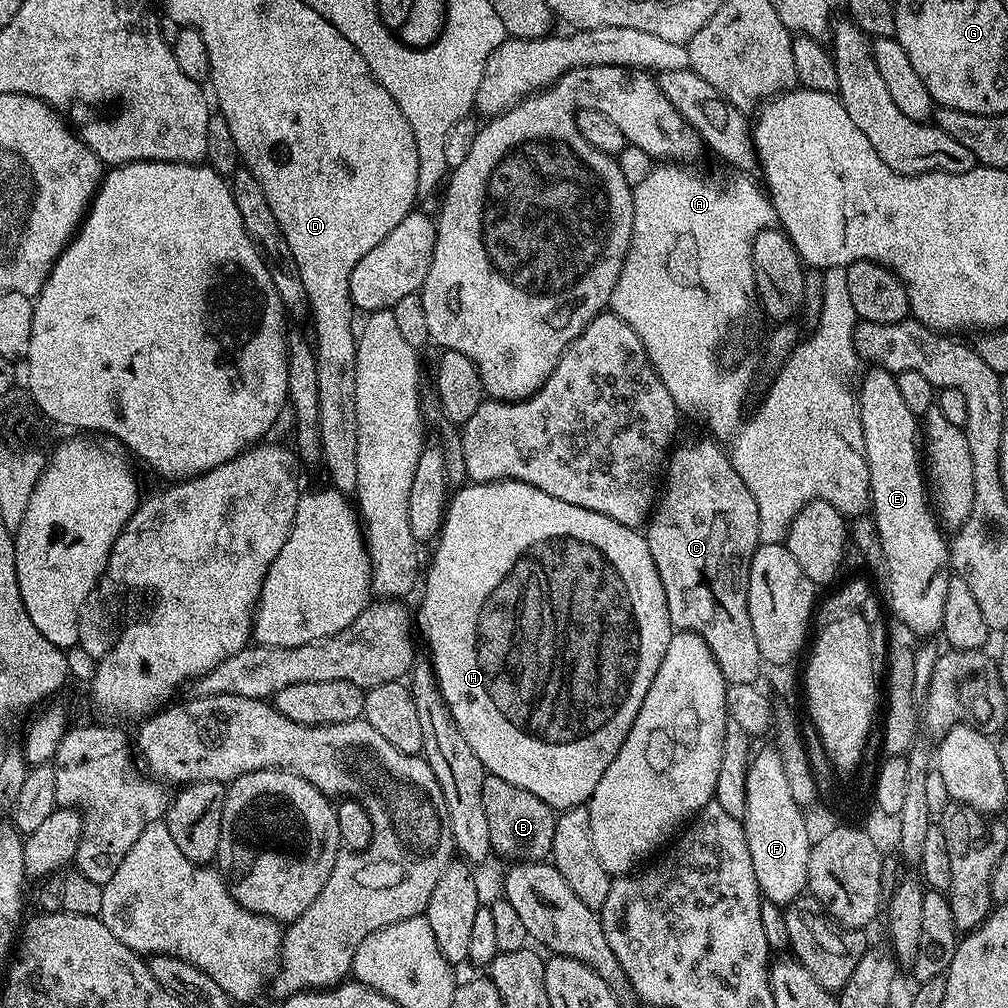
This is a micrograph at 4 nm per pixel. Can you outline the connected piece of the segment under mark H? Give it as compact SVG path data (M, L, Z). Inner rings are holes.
M507 479L492 480L488 484L468 482L453 491L434 547L432 561L429 564L427 561L426 575L422 580L424 597L420 600L418 632L428 643L427 655L436 672L436 682L454 722L458 722L458 730L462 730L462 738L466 738L466 742L470 742L470 750L478 754L485 773L502 778L522 790L530 790L530 794L542 798L542 802L549 804L553 810L587 805L606 766L614 762L614 754L618 754L626 734L630 734L630 726L634 726L634 718L638 718L642 698L646 698L646 690L650 690L650 682L654 682L654 674L658 674L666 646L674 635L666 610L662 578L658 578L654 558L650 558L647 539L637 529L622 526L622 522L614 522L614 518L606 514L598 514L582 506L570 506L570 502L550 498L550 494L526 482Z

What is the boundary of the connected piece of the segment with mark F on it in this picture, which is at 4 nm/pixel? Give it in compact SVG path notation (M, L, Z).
M768 746L748 761L746 773L746 810L742 817L746 846L750 850L750 862L754 862L754 878L760 887L761 897L781 906L787 906L803 897L808 886L808 867L813 837L808 837L808 824L804 821L805 809L794 802L790 785L786 782L786 770L782 770L782 758L775 747Z

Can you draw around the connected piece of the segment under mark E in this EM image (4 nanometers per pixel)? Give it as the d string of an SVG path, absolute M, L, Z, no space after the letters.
M875 366L867 370L869 372L865 374L860 388L858 387L858 403L864 439L864 457L870 470L870 512L876 519L887 561L888 600L886 598L886 604L889 609L892 607L893 614L904 623L901 625L907 631L913 634L939 633L950 575L950 544L946 536L944 540L943 534L940 533L941 525L930 511L930 501L926 495L926 477L922 471L922 452L919 447L916 449L918 417L902 399L893 373Z

